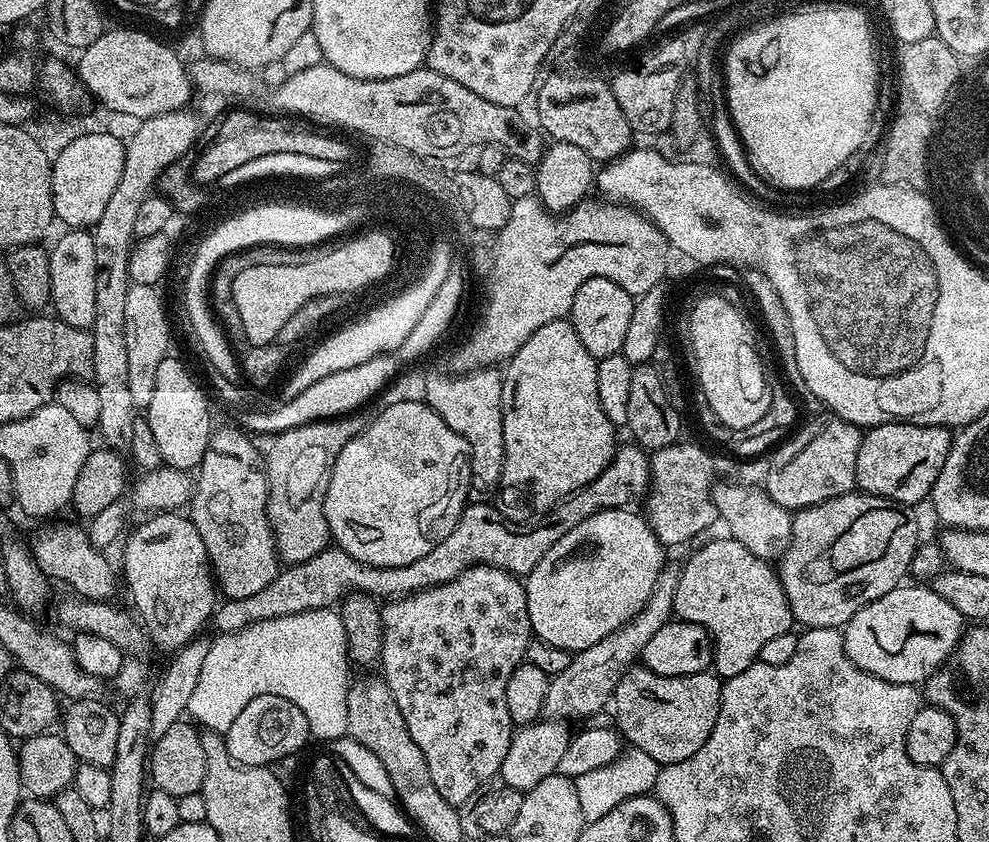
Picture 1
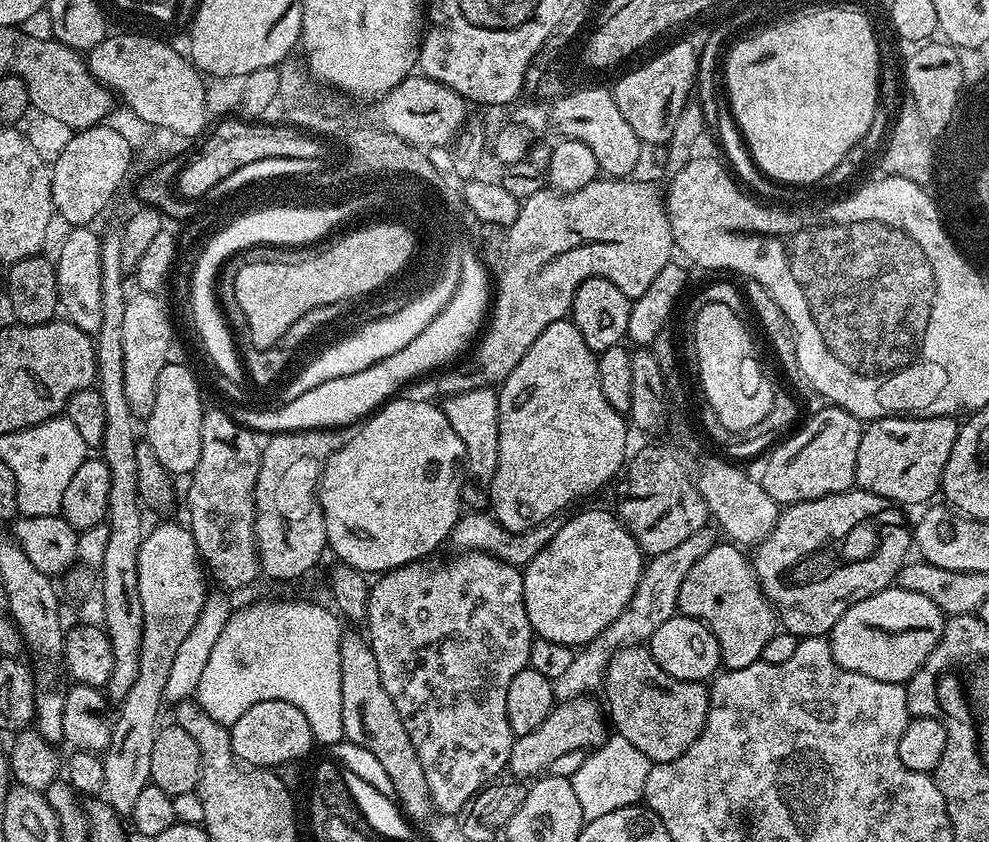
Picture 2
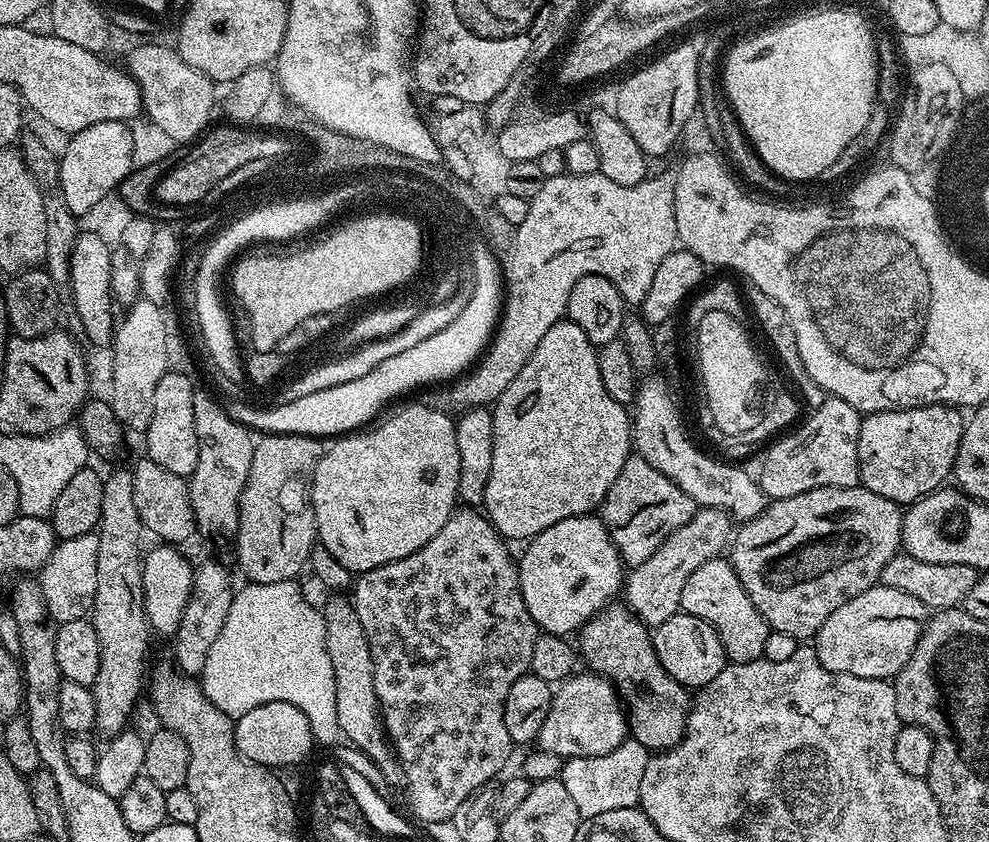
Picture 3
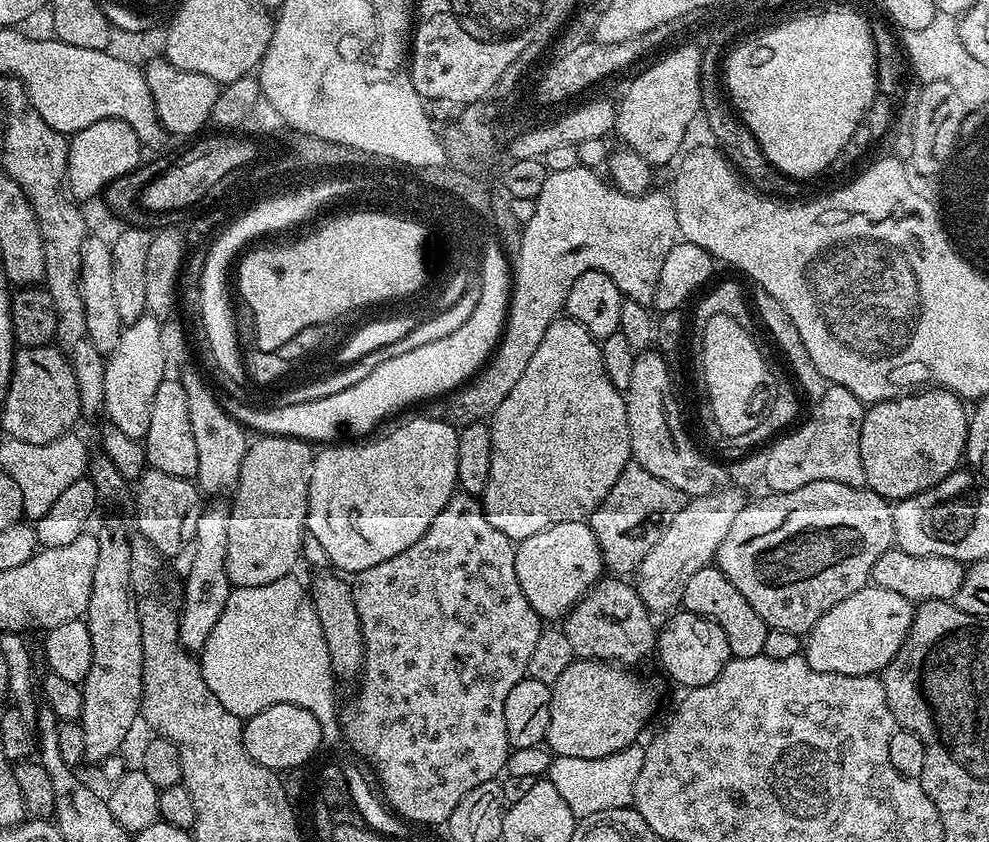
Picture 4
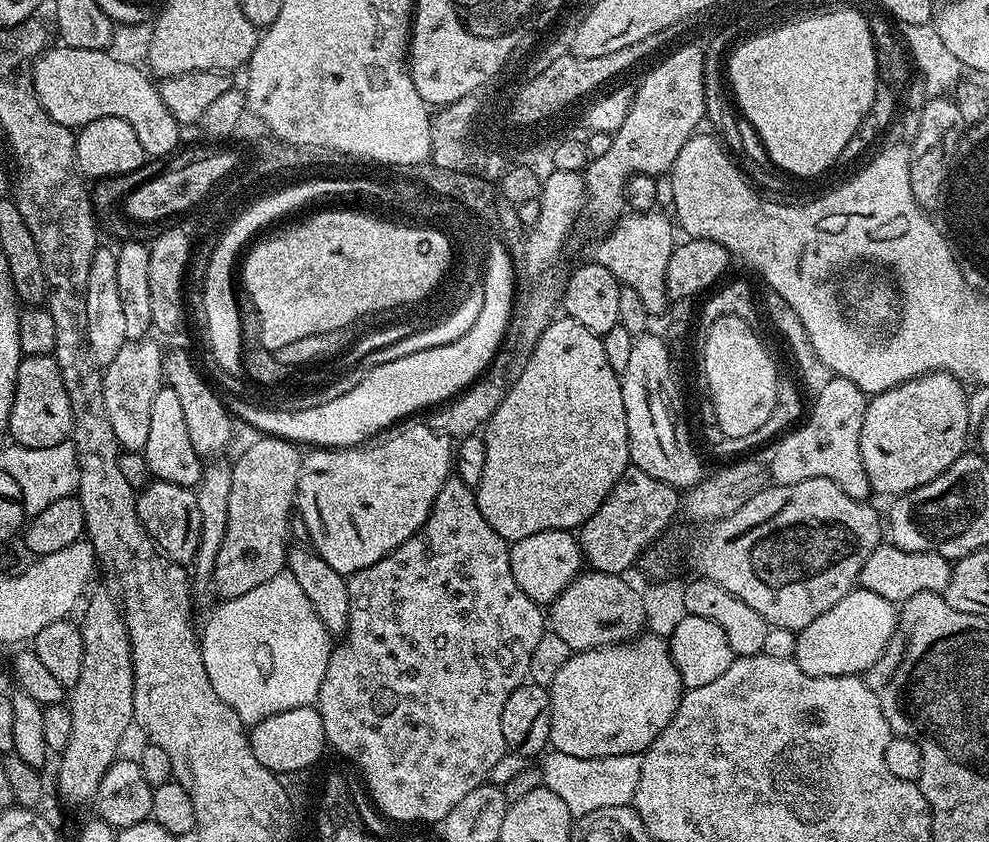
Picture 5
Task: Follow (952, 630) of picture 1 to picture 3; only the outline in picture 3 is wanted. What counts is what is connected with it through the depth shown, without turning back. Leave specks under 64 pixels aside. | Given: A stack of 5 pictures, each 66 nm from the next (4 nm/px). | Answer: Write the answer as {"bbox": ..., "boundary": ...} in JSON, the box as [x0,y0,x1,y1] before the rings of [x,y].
{"bbox":[814,586,929,681],"boundary":[[[883,586],[871,588],[838,606],[822,622],[814,637],[816,657],[831,672],[891,681],[906,666],[910,654],[914,654],[929,616],[929,609],[911,594]]]}

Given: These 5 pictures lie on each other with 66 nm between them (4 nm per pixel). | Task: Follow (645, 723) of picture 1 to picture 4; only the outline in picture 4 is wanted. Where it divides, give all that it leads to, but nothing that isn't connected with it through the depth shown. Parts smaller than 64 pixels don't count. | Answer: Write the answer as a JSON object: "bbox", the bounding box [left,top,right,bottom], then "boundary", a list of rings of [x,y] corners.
{"bbox":[562,578,658,666],"boundary":[[[601,578],[563,617],[562,630],[570,638],[577,657],[603,660],[617,666],[640,664],[656,651],[658,624],[635,587],[624,578]]]}

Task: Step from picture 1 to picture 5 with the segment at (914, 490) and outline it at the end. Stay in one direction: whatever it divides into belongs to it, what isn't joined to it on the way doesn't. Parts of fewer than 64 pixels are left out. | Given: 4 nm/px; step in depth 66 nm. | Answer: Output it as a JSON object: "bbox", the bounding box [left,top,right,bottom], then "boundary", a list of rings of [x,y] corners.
{"bbox":[860,372,969,498],"boundary":[[[927,372],[913,380],[903,380],[890,390],[875,393],[862,418],[860,435],[862,466],[866,466],[866,478],[870,478],[873,493],[881,492],[887,498],[895,498],[910,490],[918,490],[918,486],[926,486],[926,482],[938,478],[942,470],[964,455],[969,447],[968,431],[968,392],[965,385],[948,372]]]}

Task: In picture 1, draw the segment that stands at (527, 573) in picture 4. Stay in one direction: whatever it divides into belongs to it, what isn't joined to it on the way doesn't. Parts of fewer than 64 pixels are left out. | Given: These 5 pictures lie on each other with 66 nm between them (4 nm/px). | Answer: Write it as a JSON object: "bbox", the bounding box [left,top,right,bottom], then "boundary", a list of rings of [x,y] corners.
{"bbox":[524,508,666,654],"boundary":[[[607,508],[598,514],[590,514],[590,518],[586,518],[586,522],[578,522],[578,526],[574,526],[574,530],[562,534],[562,538],[558,538],[558,542],[554,542],[554,546],[550,546],[550,550],[546,550],[546,554],[542,554],[542,562],[538,562],[538,566],[534,566],[534,570],[528,573],[524,584],[526,606],[530,610],[530,626],[535,639],[550,642],[550,646],[558,646],[562,650],[575,654],[594,646],[594,642],[602,642],[602,638],[606,638],[606,634],[614,634],[614,630],[618,630],[623,624],[634,619],[646,606],[646,602],[654,590],[654,582],[658,582],[658,574],[666,567],[666,560],[664,560],[666,548],[650,530],[647,519],[641,513],[639,516],[638,513],[632,511],[636,510]]]}

